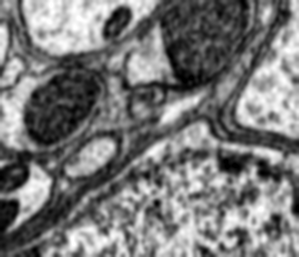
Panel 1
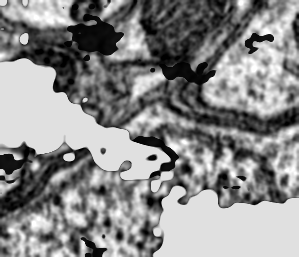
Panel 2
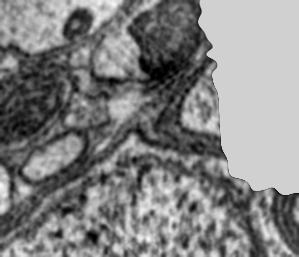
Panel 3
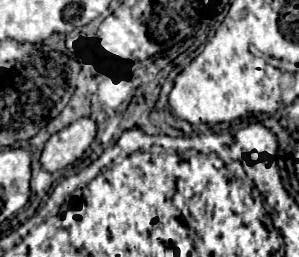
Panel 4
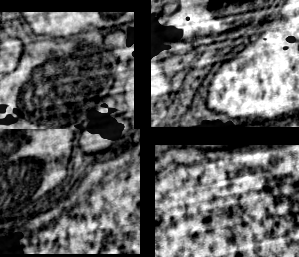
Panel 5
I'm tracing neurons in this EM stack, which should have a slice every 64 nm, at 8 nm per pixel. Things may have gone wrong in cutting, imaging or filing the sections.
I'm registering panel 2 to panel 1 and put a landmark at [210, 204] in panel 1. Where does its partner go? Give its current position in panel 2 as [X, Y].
[192, 181]

